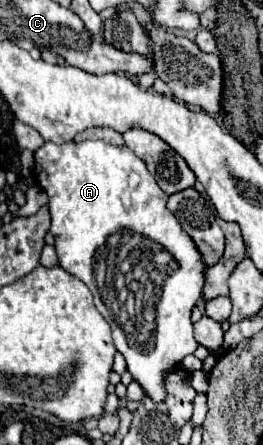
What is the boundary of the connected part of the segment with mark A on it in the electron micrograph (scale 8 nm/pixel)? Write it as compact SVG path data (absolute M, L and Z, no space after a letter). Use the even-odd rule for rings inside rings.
M67 141L63 145L43 143L35 151L35 165L39 169L41 185L49 195L51 209L51 233L55 237L55 251L59 257L59 265L65 267L71 275L81 279L95 297L95 307L105 317L105 321L113 329L113 341L119 353L123 353L127 361L127 369L133 379L145 389L145 393L153 401L165 399L165 375L173 371L179 361L193 353L199 343L193 337L191 325L191 309L203 291L205 281L205 265L201 263L201 253L193 247L193 241L173 215L167 211L167 195L157 187L155 179L149 175L145 163L129 151L129 147L113 147L105 141ZM131 251L131 265L125 265L121 271L119 253ZM109 253L109 283L107 287L99 287L95 279L95 255ZM103 291L107 291L109 299L103 299Z

